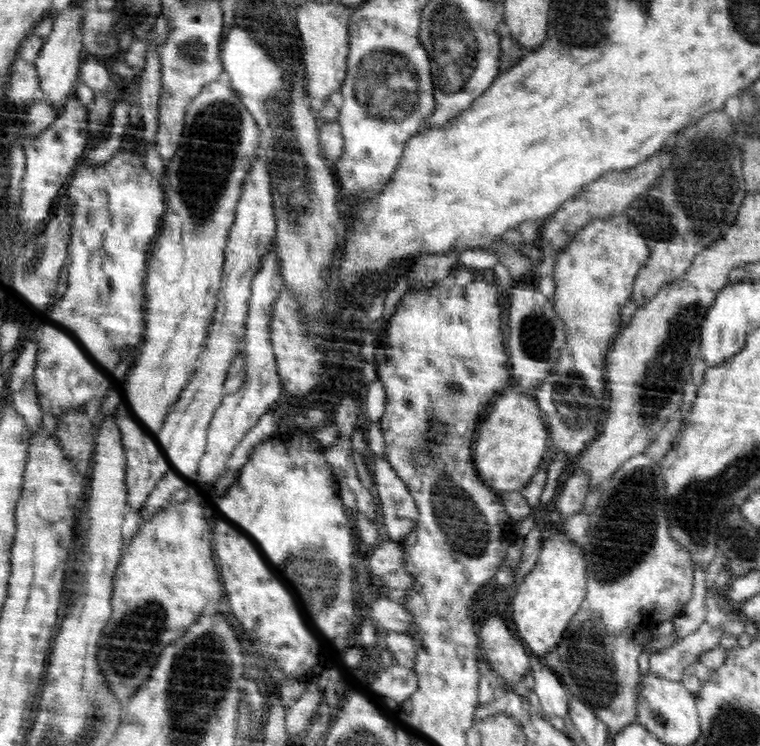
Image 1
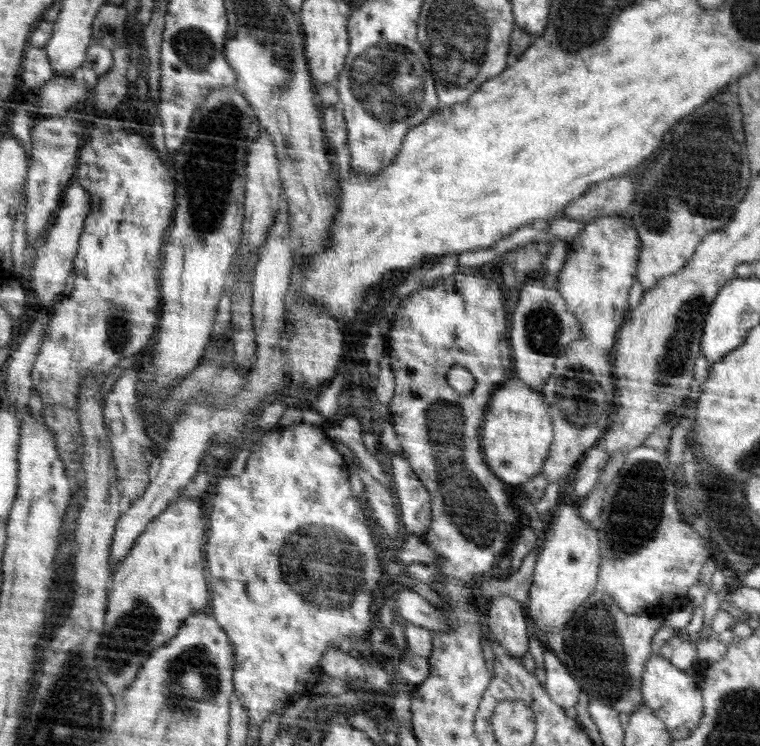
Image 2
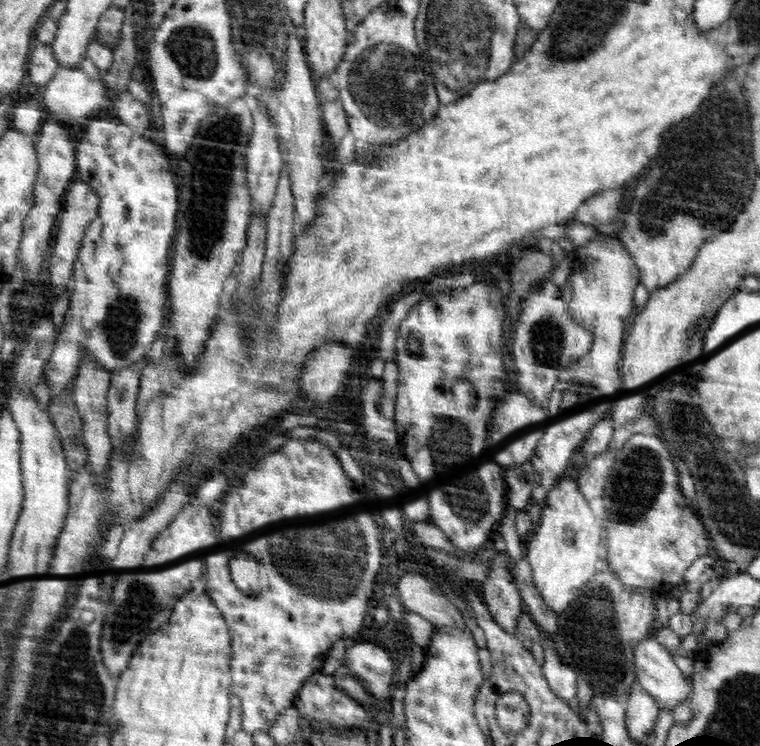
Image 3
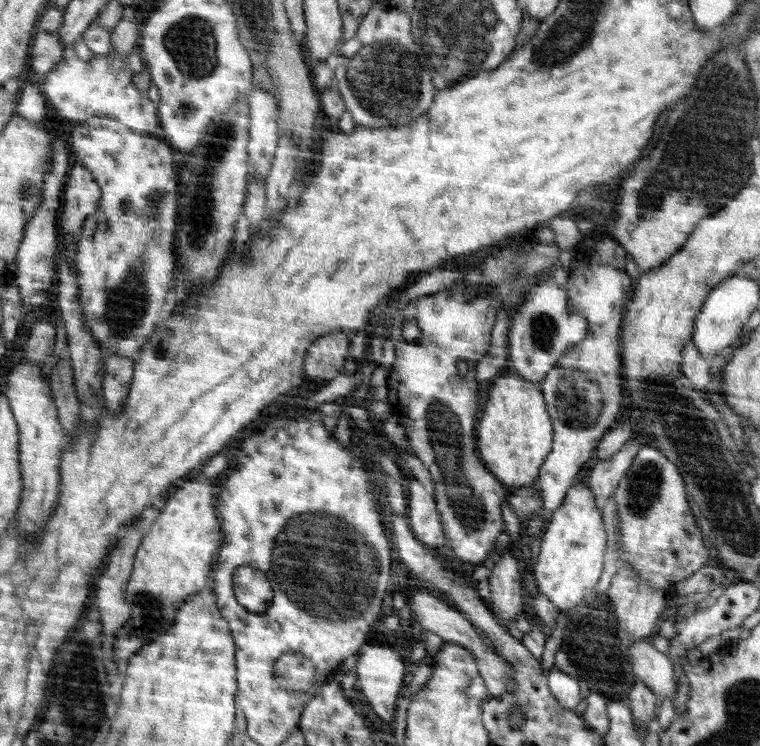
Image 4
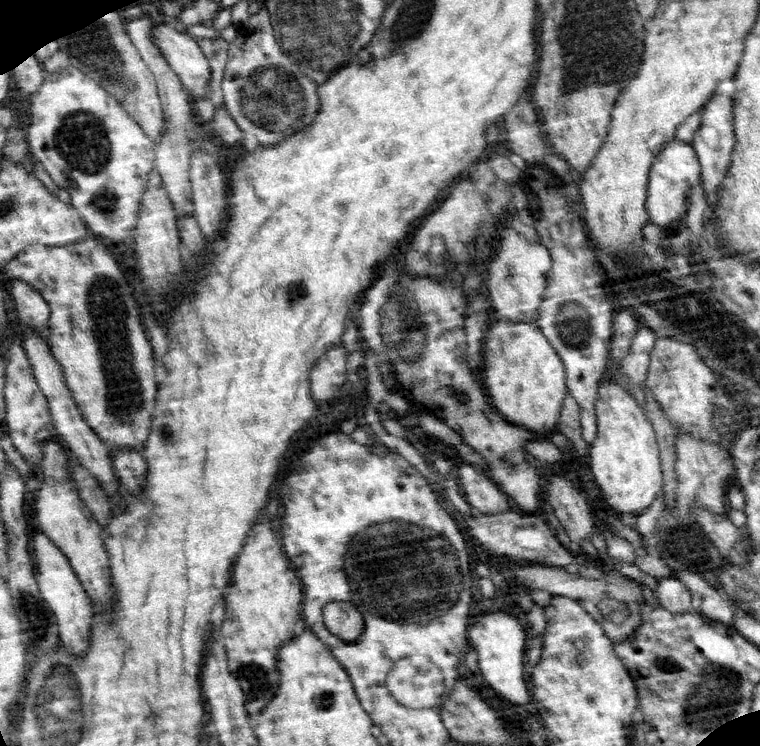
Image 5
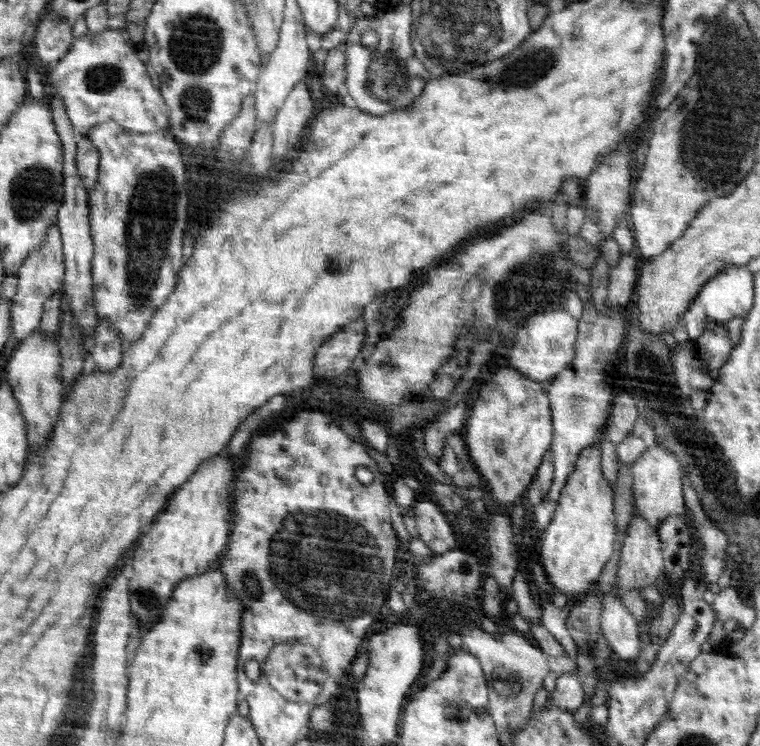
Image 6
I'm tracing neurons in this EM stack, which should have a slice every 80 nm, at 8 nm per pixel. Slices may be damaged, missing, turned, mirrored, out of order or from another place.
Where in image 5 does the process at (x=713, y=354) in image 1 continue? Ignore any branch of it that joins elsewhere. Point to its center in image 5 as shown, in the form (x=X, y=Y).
(x=677, y=170)

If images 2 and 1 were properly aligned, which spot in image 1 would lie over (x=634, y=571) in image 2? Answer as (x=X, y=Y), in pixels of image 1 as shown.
(x=627, y=578)

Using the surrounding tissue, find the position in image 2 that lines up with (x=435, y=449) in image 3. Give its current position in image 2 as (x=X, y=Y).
(x=428, y=429)

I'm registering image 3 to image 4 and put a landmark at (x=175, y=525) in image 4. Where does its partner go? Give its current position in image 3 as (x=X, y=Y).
(x=180, y=541)

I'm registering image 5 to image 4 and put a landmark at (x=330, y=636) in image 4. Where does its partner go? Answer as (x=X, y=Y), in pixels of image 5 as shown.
(x=434, y=635)

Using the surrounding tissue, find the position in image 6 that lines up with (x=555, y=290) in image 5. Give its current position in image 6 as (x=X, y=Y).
(x=574, y=363)

